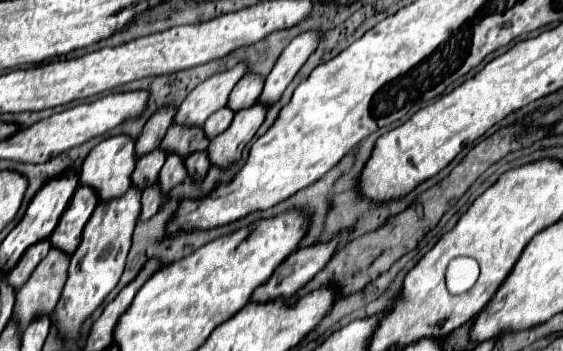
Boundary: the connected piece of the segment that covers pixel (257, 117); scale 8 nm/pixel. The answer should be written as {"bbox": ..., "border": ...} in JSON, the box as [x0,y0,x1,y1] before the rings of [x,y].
{"bbox":[207,104,265,170],"border":[[[255,104],[243,112],[237,112],[231,126],[223,134],[219,134],[211,140],[211,144],[207,148],[211,164],[225,170],[233,162],[239,162],[243,148],[251,142],[251,138],[255,136],[257,128],[263,124],[263,120],[265,120],[265,110],[259,104]]]}

